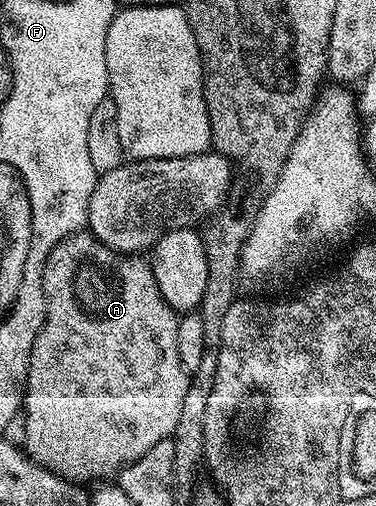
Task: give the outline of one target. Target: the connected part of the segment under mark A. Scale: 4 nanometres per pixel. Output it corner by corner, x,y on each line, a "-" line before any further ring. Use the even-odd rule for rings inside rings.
80,230
72,236
66,236
49,254
43,267
43,297
47,300
47,317
33,342
33,350
27,367
25,395
21,400
21,408
27,417
23,420
22,447
35,464
55,472
63,479
72,482
95,480
103,482
108,478
118,477
120,470
132,464
141,454
149,454
153,446
162,440
170,440
175,435
177,418
181,418
181,406
185,402
185,394
189,387
189,373
181,366
181,358
177,358
177,326
179,316
161,298
161,290
153,278
150,263
139,254
116,254
106,248
90,231

